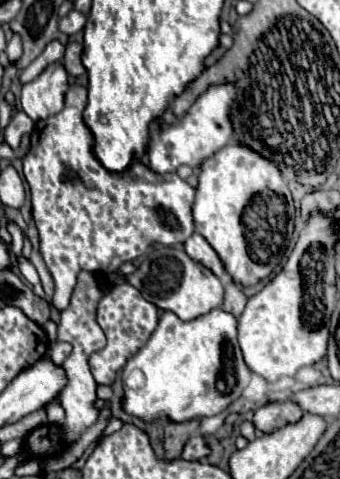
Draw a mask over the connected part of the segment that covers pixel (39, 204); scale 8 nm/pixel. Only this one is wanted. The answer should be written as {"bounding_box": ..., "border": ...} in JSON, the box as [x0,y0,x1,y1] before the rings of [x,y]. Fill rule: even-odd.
{"bounding_box":[23,85,195,311],"border":[[[71,85],[63,111],[35,123],[35,129],[31,133],[31,147],[23,157],[23,173],[31,187],[33,219],[37,223],[41,239],[41,255],[55,281],[53,305],[59,311],[69,305],[69,297],[77,283],[79,271],[85,269],[93,273],[115,273],[125,261],[135,261],[151,245],[183,243],[195,231],[191,217],[195,189],[177,173],[159,175],[151,171],[151,167],[147,167],[141,159],[135,159],[135,163],[131,163],[123,175],[115,175],[113,171],[107,171],[99,159],[95,159],[95,155],[91,155],[95,141],[91,139],[89,127],[83,123],[85,105],[87,89],[81,85]]]}

